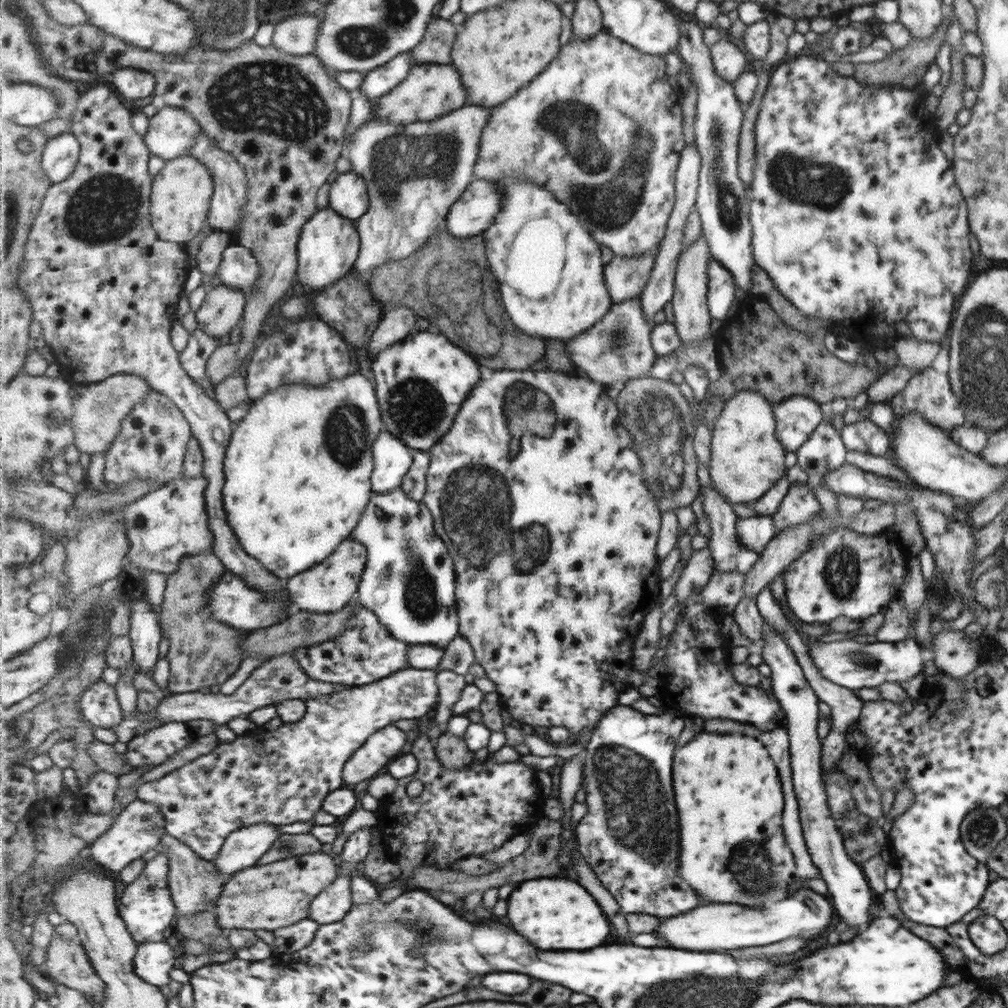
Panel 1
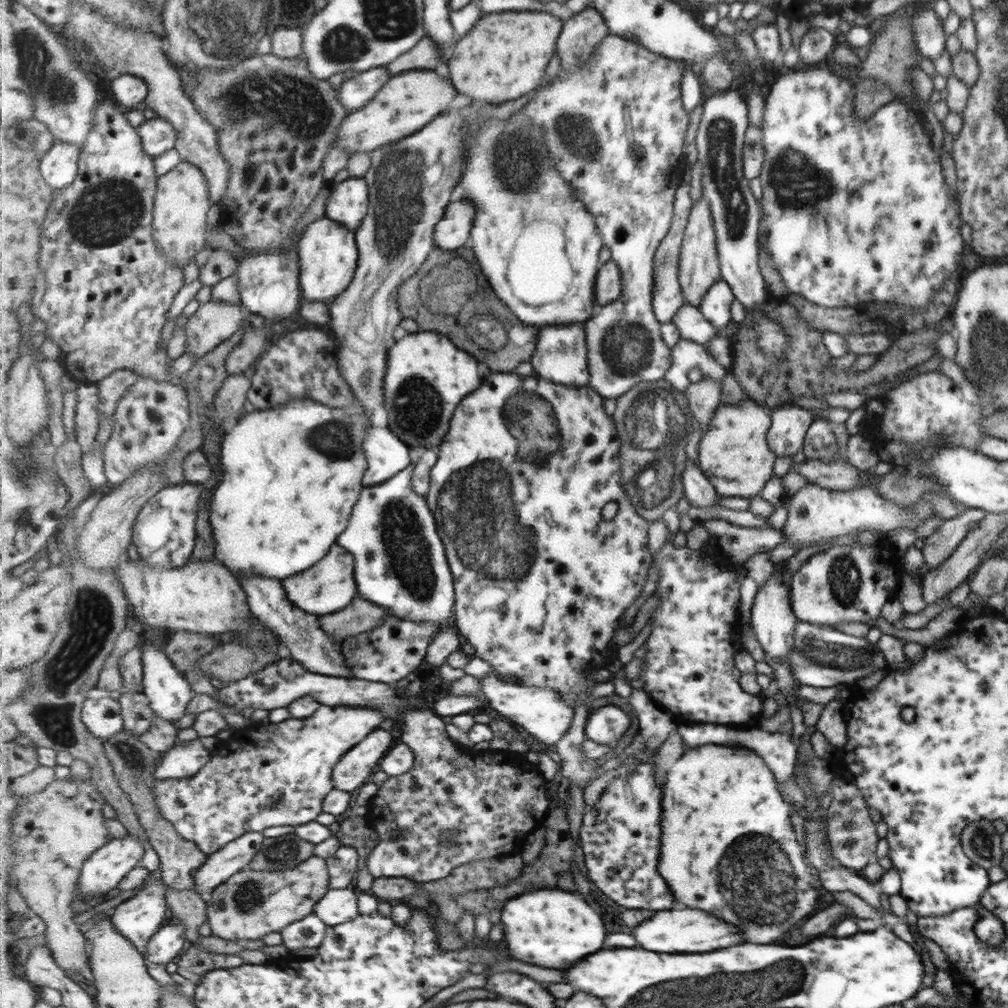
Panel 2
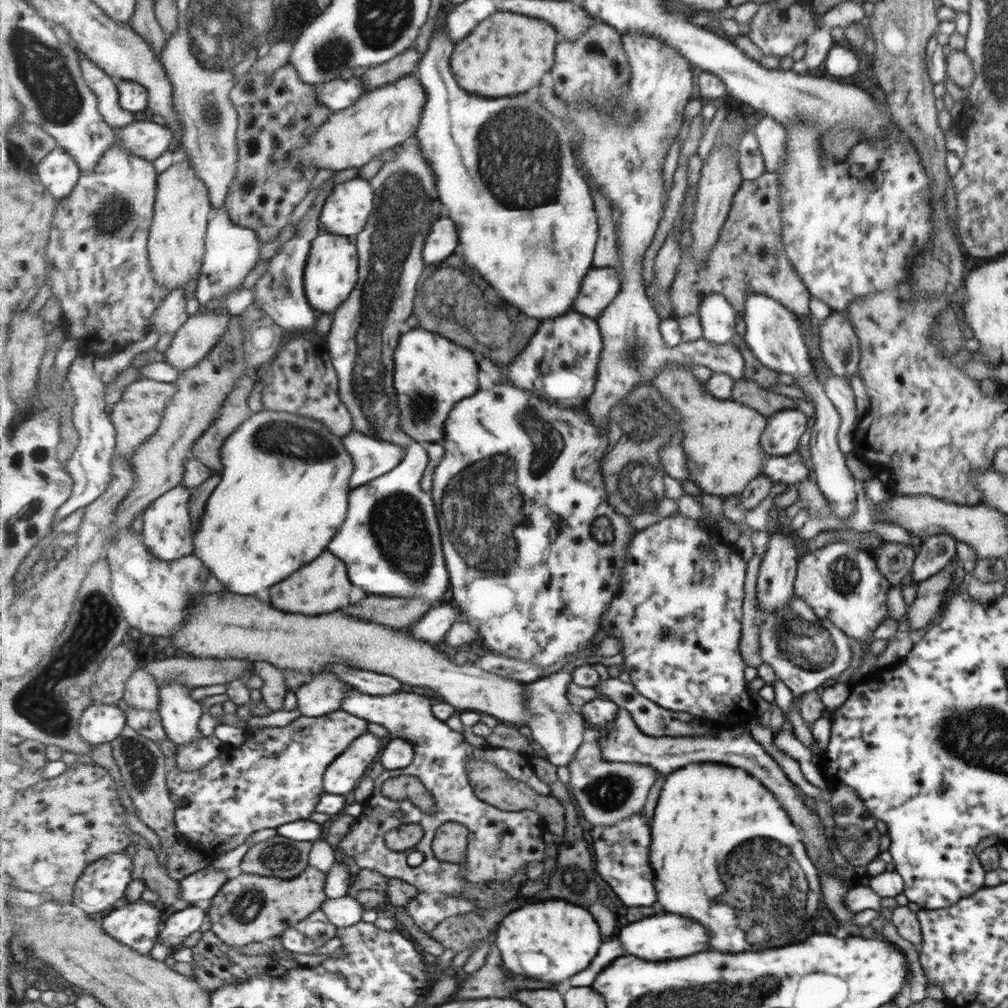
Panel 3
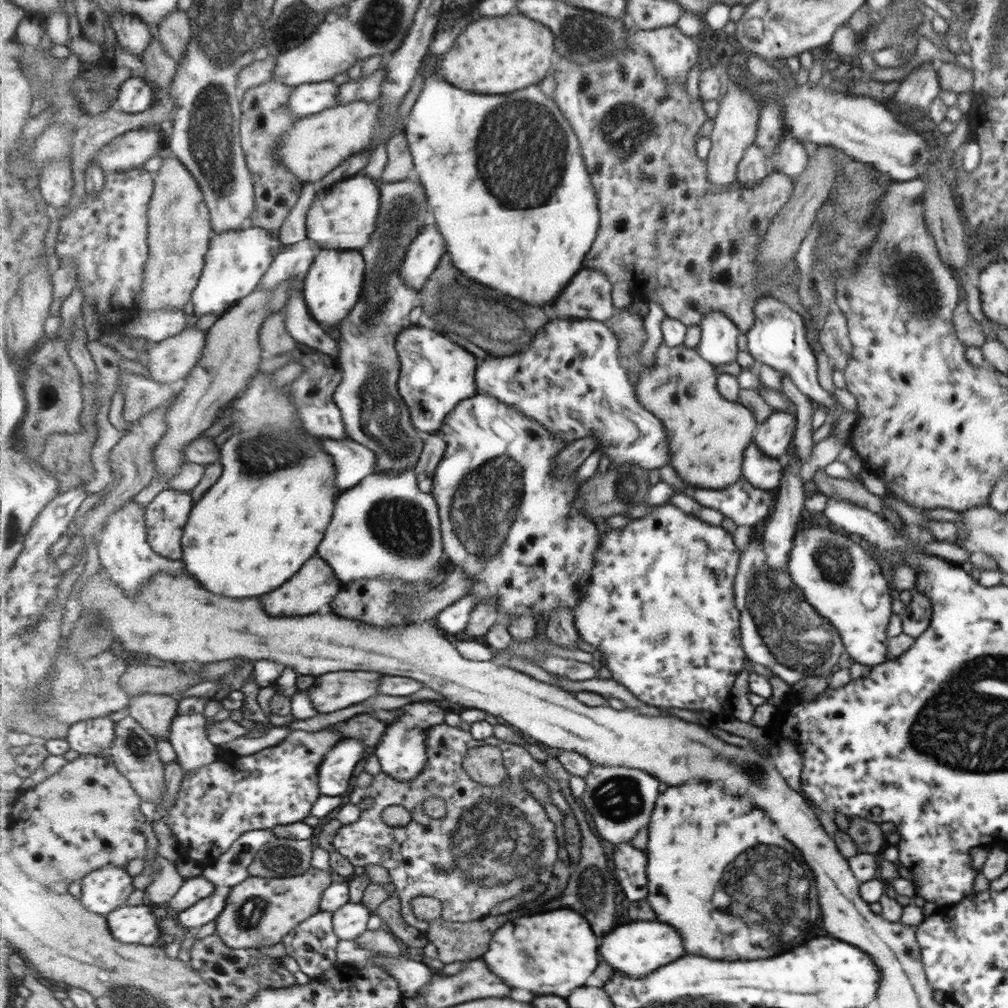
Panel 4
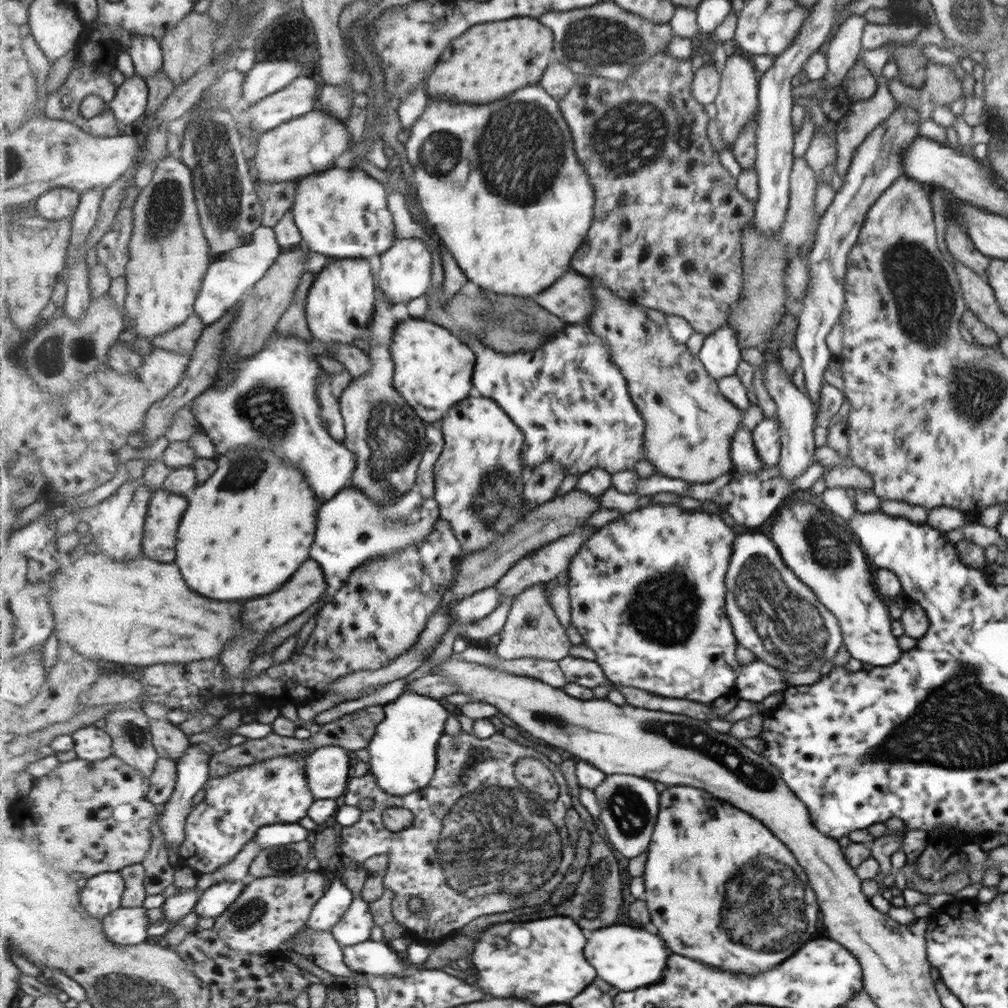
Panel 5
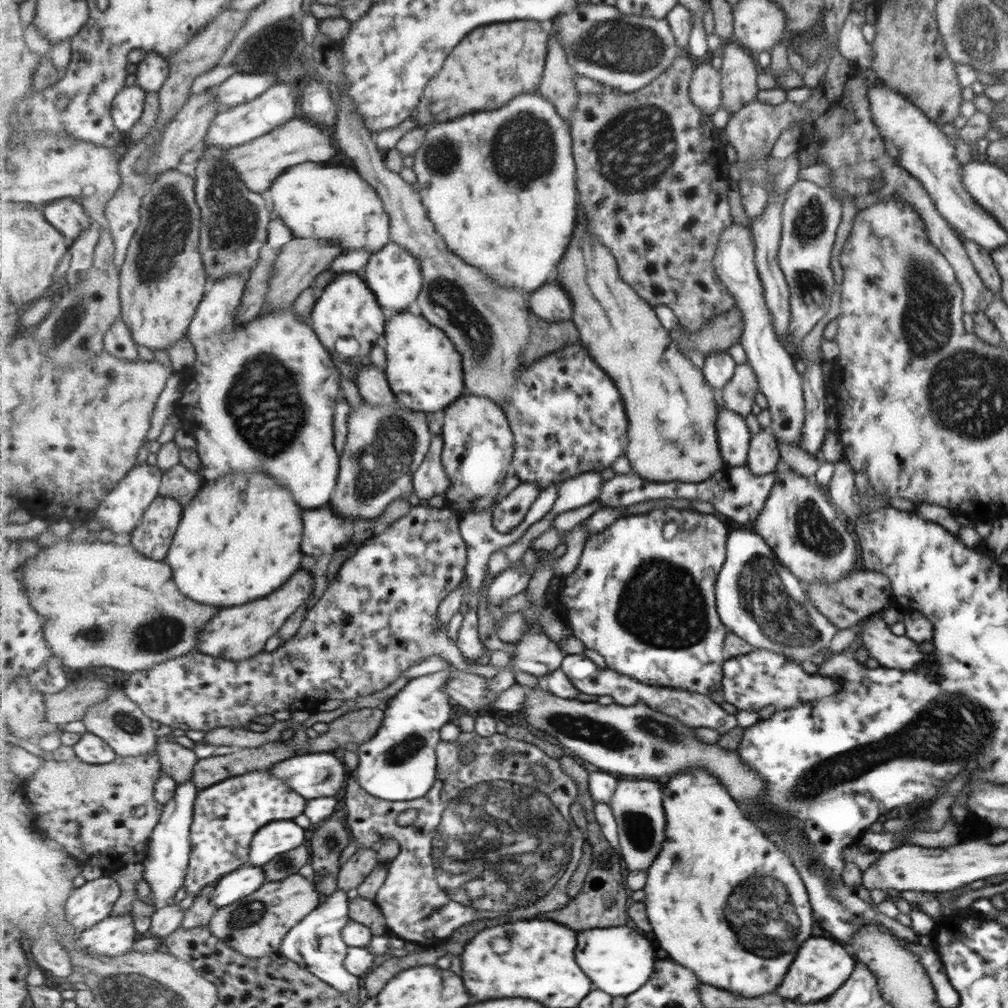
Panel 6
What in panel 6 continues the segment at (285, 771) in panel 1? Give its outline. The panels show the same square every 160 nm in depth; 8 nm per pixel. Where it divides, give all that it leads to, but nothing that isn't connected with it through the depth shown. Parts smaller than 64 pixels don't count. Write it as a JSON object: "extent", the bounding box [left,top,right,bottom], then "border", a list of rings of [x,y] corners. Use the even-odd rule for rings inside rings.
{"extent":[185,769,308,896],"border":[[[270,769],[249,771],[198,791],[191,827],[192,851],[185,890],[199,896],[209,884],[249,862],[249,850],[255,833],[277,820],[293,820],[304,814],[308,800],[291,788],[289,781],[275,777]]]}

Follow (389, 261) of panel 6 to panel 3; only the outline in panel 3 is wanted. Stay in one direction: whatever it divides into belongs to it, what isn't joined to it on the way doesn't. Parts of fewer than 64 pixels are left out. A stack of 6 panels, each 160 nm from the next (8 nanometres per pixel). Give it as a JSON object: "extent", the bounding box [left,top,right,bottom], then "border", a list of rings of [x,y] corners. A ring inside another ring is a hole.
{"extent":[424,215,460,267],"border":[[[443,215],[433,226],[424,248],[424,259],[427,267],[440,263],[458,252],[460,232],[456,220]]]}

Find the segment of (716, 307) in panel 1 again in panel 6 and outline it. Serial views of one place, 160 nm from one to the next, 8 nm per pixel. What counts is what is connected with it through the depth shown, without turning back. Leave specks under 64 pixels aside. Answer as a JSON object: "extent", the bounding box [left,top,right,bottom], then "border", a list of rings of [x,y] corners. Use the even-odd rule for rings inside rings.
{"extent":[703,350,735,394],"border":[[[727,350],[713,351],[704,355],[703,375],[715,394],[721,394],[723,385],[731,378],[735,365]]]}

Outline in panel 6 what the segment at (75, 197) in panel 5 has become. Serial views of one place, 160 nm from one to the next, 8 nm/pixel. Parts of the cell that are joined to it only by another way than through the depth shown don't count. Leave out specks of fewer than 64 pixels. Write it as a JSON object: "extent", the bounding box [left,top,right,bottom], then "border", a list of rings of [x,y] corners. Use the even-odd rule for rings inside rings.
{"extent":[42,197,91,244],"border":[[[72,197],[49,202],[42,209],[48,221],[60,229],[72,244],[77,243],[78,236],[91,224],[91,216]]]}

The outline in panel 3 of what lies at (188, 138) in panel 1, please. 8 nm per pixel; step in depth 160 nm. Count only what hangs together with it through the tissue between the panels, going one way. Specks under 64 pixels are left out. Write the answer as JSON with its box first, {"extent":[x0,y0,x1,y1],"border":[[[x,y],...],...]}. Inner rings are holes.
{"extent":[119,121,174,161],"border":[[[135,121],[119,131],[120,145],[128,153],[135,153],[145,160],[154,161],[169,150],[174,142],[174,131],[167,125],[152,121]]]}

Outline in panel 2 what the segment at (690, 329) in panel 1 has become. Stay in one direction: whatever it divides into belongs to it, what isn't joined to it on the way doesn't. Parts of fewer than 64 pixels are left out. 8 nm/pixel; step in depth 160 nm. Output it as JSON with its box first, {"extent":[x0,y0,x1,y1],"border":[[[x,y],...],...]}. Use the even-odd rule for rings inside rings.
{"extent":[677,195,720,308],"border":[[[703,195],[690,208],[678,256],[677,280],[685,305],[698,308],[708,288],[720,278],[719,254],[716,252],[716,235],[712,225],[712,213]]]}

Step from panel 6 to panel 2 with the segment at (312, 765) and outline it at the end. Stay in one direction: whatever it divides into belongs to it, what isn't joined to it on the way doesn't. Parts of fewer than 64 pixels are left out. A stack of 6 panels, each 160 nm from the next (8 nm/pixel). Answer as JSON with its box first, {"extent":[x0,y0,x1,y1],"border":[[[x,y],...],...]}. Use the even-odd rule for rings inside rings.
{"extent":[332,728,394,792],"border":[[[381,728],[373,731],[337,763],[332,771],[336,788],[347,792],[361,788],[394,745],[390,731]]]}

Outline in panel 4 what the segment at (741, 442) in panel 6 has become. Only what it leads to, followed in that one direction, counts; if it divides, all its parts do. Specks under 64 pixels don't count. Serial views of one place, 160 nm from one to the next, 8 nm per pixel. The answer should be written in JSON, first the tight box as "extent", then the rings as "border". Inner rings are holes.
{"extent":[743,444,782,490],"border":[[[749,444],[743,460],[745,480],[761,490],[776,488],[782,477],[781,463],[780,459],[762,455],[755,444]]]}

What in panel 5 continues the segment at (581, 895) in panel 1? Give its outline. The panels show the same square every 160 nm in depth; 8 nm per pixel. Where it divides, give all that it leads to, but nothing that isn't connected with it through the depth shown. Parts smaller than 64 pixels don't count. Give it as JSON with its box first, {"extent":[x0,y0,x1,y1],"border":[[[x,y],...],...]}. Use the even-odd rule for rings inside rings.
{"extent":[473,916,597,1006],"border":[[[553,916],[535,920],[533,924],[507,922],[491,928],[480,938],[481,942],[477,944],[473,958],[479,968],[481,988],[493,996],[529,1000],[537,1006],[569,1004],[597,978],[597,970],[591,966],[583,952],[587,946],[587,936],[573,918]],[[515,930],[521,930],[523,934],[527,930],[531,940],[517,944],[511,936]],[[499,942],[505,942],[505,946]]]}

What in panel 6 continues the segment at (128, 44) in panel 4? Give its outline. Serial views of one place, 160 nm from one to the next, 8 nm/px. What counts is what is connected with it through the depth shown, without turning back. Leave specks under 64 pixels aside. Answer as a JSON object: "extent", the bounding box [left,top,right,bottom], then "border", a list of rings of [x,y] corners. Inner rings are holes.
{"extent":[135,52,170,93],"border":[[[144,52],[135,56],[139,69],[136,72],[135,84],[144,88],[148,93],[160,92],[170,75],[167,58],[161,57],[155,52]]]}

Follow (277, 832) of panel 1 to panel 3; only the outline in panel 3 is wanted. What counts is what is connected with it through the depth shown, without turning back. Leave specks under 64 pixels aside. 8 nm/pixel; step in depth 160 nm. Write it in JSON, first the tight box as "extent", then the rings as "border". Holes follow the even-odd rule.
{"extent":[180,864,228,906],"border":[[[211,864],[180,882],[181,900],[190,906],[195,906],[201,900],[212,901],[228,881],[227,873],[217,870]]]}

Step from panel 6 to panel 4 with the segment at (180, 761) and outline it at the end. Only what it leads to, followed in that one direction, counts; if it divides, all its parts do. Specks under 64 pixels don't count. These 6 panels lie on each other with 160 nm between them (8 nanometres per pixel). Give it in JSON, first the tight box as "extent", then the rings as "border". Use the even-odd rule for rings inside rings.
{"extent":[128,693,179,739],"border":[[[141,693],[130,697],[128,714],[131,714],[153,735],[168,739],[172,720],[179,710],[174,695]]]}

